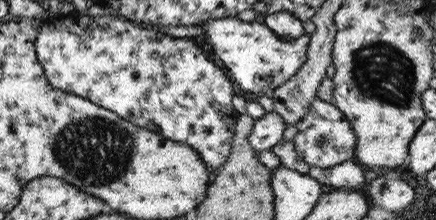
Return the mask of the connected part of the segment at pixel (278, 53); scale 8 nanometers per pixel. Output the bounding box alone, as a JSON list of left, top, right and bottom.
[202,17,309,93]

